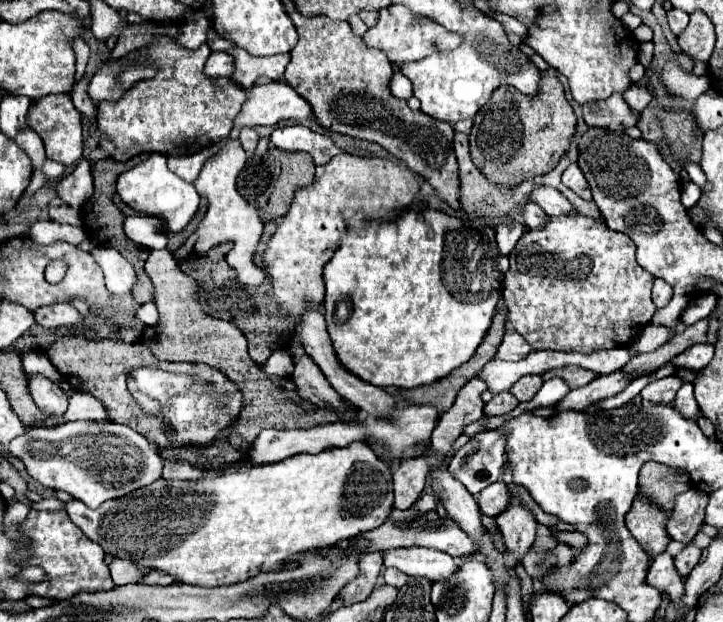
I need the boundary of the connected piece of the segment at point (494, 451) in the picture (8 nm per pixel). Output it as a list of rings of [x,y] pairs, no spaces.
[[[482,432],[468,440],[468,444],[452,456],[448,472],[462,482],[470,494],[478,494],[482,488],[500,478],[502,466],[502,438],[494,432]]]

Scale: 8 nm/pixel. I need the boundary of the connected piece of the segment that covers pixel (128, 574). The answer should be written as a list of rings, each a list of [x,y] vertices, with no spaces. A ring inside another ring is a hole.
[[[112,558],[110,574],[112,574],[114,584],[118,584],[118,586],[130,584],[130,582],[138,582],[142,578],[142,572],[138,570],[138,566],[134,562],[122,560],[122,558]]]

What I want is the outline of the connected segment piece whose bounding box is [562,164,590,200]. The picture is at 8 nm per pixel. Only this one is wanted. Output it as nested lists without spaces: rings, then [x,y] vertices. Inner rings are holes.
[[[570,164],[570,166],[564,170],[562,182],[564,182],[570,190],[574,190],[580,198],[590,200],[590,188],[588,188],[588,182],[586,182],[582,170],[580,170],[576,164]]]

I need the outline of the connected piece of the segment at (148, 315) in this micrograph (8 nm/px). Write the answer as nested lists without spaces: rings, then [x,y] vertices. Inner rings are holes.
[[[152,302],[142,304],[142,306],[138,308],[138,318],[140,318],[146,326],[156,325],[159,319],[159,314],[155,304],[152,304]]]

